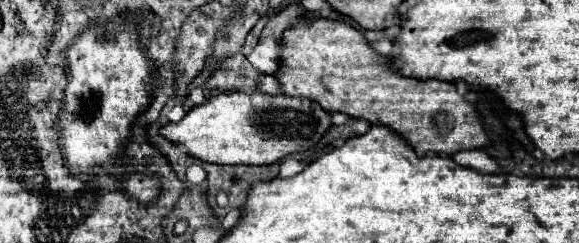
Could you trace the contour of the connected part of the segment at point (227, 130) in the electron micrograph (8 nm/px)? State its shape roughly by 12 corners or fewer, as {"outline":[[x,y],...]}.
{"outline":[[234,91],[160,133],[208,163],[270,165],[314,147],[310,99]]}

